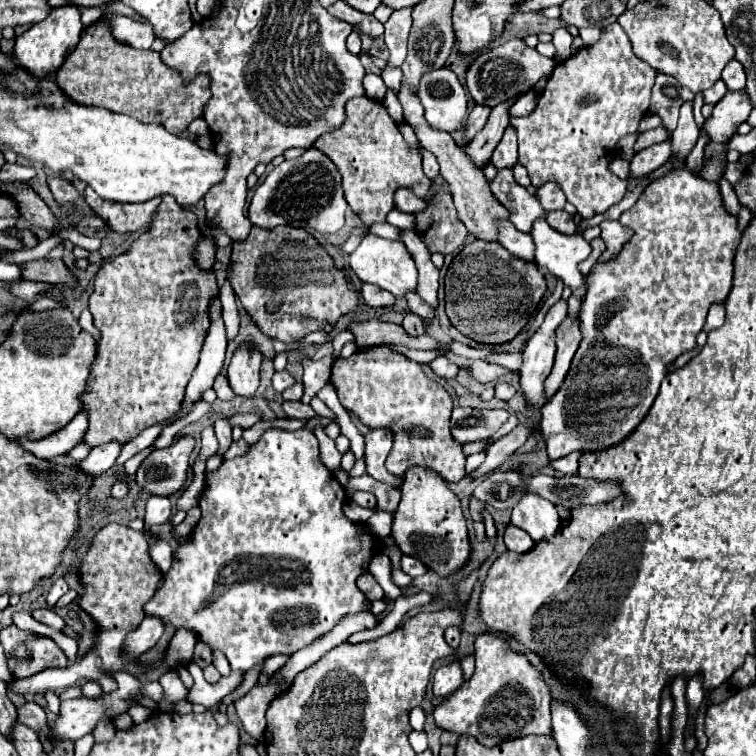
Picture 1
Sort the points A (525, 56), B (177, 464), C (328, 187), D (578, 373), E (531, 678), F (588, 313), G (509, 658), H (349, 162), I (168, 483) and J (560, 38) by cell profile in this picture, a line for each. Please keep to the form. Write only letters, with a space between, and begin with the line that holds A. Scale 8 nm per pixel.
A
B I
C
D F
E G
H
J

